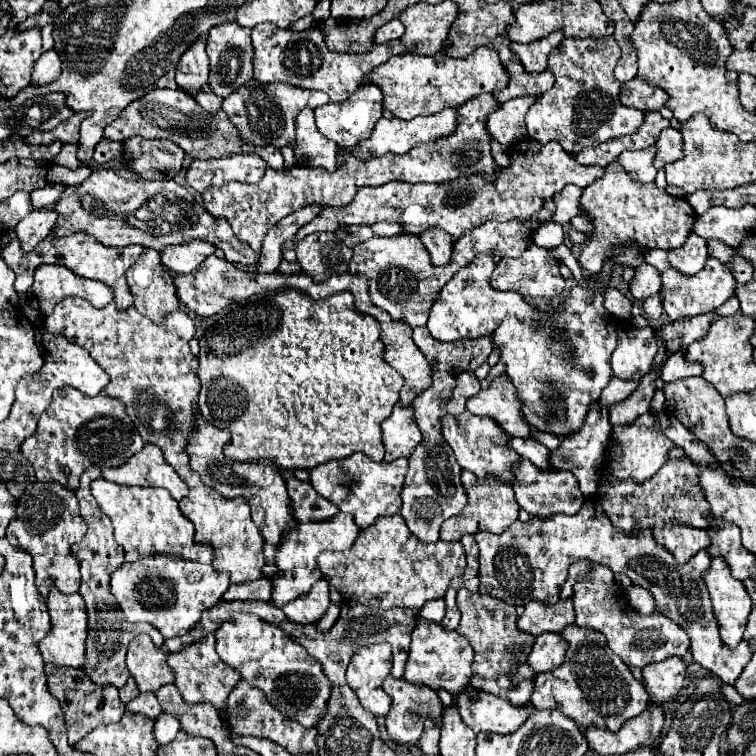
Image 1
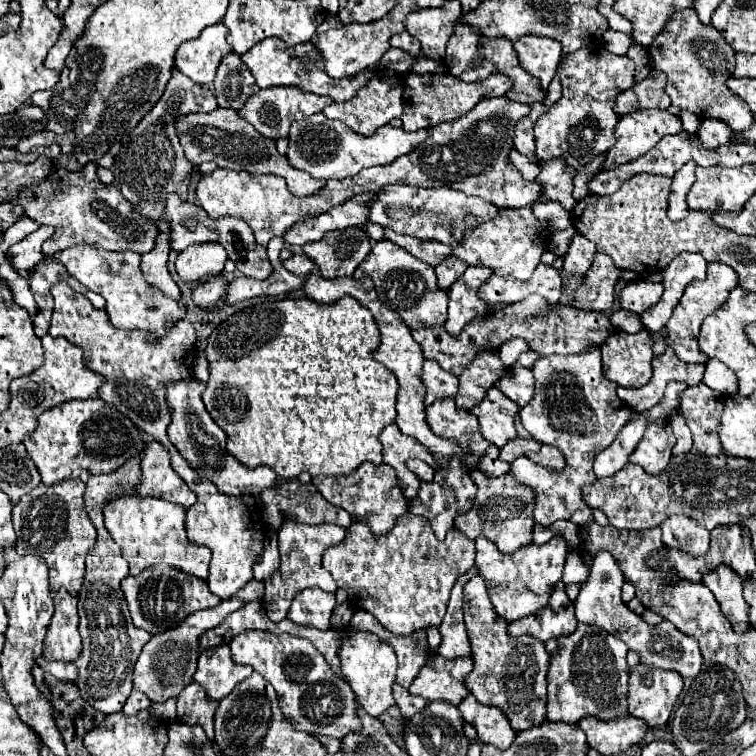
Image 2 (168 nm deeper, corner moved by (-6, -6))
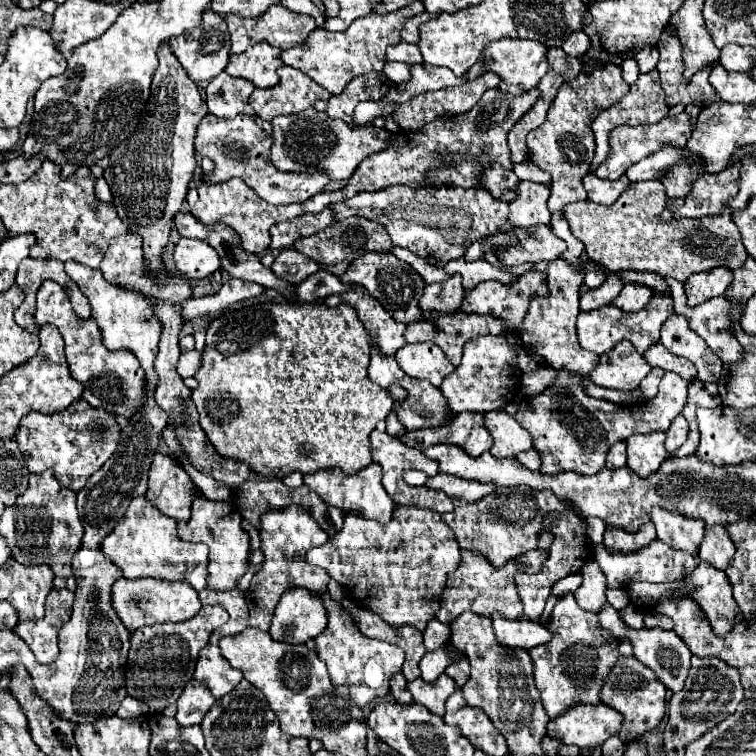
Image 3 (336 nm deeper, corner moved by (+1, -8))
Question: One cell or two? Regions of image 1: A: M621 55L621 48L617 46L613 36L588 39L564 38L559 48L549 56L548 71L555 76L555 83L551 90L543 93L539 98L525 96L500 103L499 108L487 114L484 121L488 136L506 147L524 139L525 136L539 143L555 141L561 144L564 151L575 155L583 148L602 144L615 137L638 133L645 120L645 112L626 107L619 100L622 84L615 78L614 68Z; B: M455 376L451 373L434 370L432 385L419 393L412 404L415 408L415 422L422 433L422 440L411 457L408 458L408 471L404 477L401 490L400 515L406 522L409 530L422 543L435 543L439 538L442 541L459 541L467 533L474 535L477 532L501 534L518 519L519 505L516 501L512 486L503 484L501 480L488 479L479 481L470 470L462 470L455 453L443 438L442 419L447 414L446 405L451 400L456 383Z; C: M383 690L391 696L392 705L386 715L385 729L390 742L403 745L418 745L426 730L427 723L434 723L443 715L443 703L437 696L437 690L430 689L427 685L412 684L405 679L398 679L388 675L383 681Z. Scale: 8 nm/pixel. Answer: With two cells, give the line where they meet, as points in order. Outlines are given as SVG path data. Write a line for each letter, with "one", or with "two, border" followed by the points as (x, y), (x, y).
A: two, border (536, 98), (523, 117), (528, 135)
B: two, border (462, 470), (459, 477), (466, 500), (457, 514), (450, 516), (440, 525), (440, 537)
C: one

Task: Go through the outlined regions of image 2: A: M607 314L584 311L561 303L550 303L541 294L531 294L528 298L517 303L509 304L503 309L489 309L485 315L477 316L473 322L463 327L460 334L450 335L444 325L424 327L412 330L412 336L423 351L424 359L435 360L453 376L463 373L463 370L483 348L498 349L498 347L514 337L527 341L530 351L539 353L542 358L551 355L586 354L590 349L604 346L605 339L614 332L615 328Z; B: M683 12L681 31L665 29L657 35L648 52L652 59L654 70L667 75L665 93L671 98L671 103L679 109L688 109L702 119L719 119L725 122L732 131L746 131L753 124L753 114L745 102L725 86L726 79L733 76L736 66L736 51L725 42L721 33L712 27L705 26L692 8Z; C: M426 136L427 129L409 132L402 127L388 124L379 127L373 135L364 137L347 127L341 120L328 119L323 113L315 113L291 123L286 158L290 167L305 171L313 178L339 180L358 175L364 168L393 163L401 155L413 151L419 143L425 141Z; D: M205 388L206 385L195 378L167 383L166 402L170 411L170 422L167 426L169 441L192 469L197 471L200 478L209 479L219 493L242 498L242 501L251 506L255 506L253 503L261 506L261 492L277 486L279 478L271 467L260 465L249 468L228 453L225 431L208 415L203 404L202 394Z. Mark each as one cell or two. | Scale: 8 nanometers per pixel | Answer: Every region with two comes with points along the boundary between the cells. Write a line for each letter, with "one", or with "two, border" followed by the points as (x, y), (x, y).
A: one
B: one
C: one
D: one

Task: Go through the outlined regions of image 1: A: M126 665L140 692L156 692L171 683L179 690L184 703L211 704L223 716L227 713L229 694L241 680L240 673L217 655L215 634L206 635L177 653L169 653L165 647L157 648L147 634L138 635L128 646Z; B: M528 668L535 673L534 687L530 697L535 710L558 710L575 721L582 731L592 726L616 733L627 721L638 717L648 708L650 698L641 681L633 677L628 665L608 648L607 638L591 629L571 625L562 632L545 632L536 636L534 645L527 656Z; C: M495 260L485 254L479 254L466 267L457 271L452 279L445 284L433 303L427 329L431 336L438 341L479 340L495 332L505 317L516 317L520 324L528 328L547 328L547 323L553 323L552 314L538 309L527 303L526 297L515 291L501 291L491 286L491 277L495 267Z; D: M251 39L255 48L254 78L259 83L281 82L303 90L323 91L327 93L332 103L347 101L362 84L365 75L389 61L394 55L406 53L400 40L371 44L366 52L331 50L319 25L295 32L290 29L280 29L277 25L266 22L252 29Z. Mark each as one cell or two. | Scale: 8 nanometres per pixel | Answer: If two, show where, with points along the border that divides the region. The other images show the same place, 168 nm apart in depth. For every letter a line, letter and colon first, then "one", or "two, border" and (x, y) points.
A: two, border (168, 652), (166, 661), (171, 670), (173, 683)
B: two, border (560, 633), (567, 643), (562, 662), (556, 668), (540, 672), (536, 676)
C: one
D: one

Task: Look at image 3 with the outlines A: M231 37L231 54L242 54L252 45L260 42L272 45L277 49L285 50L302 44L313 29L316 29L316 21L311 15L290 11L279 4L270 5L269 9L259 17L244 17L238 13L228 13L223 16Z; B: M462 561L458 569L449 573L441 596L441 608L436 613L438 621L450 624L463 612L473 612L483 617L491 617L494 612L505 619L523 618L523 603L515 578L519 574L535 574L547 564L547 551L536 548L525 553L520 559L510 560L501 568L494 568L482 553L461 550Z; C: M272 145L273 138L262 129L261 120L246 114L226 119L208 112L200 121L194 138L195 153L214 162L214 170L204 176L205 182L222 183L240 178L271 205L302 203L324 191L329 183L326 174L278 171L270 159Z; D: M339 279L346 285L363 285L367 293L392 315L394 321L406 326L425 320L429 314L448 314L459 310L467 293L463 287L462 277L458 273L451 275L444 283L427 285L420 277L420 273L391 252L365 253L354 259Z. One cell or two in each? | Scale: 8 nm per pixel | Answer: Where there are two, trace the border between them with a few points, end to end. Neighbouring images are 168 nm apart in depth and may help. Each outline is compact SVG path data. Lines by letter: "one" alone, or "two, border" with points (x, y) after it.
A: one
B: one
C: one
D: two, border (426, 284), (418, 304), (428, 314)

